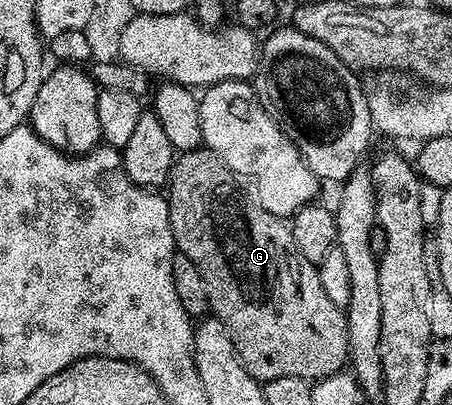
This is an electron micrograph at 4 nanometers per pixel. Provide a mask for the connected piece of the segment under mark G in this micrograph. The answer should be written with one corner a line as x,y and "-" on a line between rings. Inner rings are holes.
206,147
179,153
171,167
167,206
175,248
201,271
210,312
225,323
241,363
260,383
285,375
318,379
344,372
349,351
344,306
333,303
333,299
325,295
318,268
301,256
297,243
293,243
290,224
262,209
249,196
248,190
239,185
242,185
240,178

